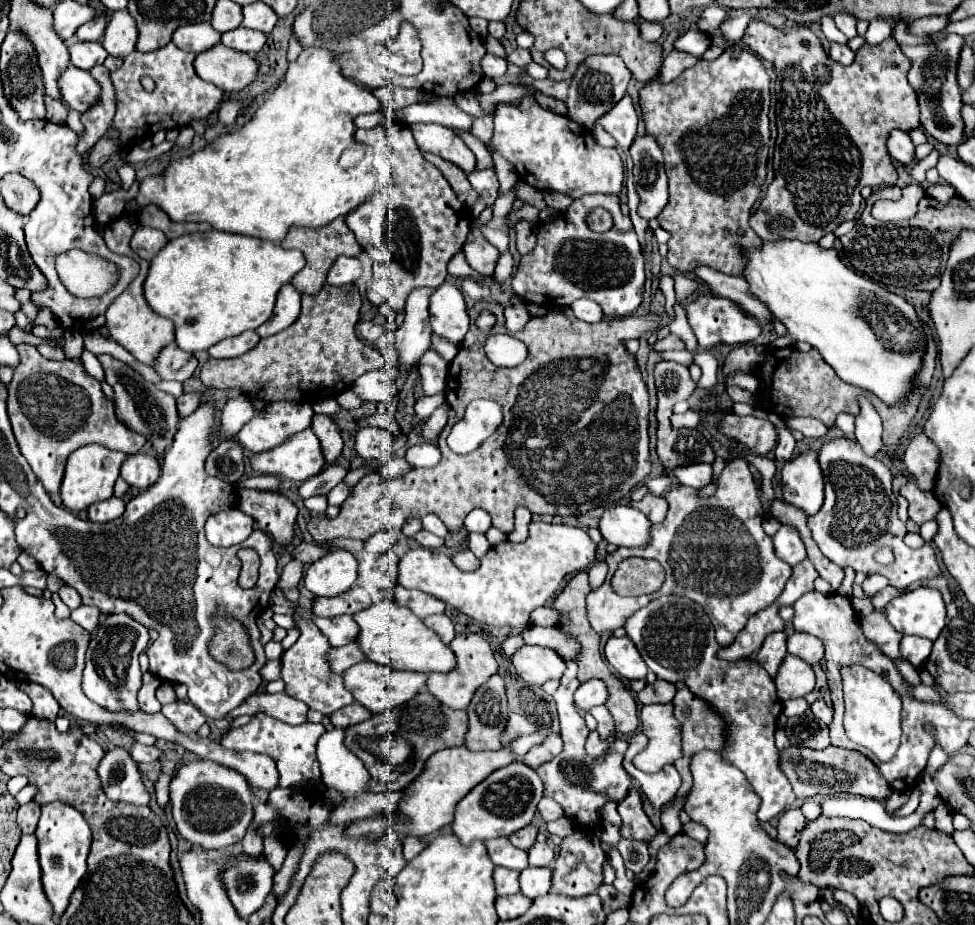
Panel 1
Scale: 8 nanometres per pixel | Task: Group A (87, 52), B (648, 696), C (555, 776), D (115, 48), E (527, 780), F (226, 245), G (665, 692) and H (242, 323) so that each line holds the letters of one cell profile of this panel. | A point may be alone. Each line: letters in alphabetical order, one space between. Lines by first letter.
A
B G
C
D
E
F H

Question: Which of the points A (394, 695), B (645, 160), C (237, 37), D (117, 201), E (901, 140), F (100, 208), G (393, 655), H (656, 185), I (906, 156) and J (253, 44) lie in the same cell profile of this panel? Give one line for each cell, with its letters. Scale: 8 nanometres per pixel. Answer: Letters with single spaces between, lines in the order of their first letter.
A
B H
C J
D F
E I
G

